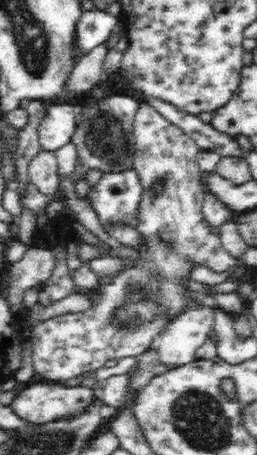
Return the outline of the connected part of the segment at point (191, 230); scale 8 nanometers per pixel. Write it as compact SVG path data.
M138 100L133 123L133 168L145 186L145 199L136 229L148 238L148 243L135 248L136 259L124 258L128 271L122 271L114 279L98 278L98 284L91 290L74 289L90 300L87 310L58 315L32 328L30 343L35 379L66 381L96 371L108 360L142 353L171 316L186 304L200 304L184 296L188 289L182 284L190 279L194 260L214 273L224 273L240 263L239 258L224 249L220 236L204 221L202 207L206 192L200 180L203 173L196 162L199 146L190 134L168 121L153 105Z

